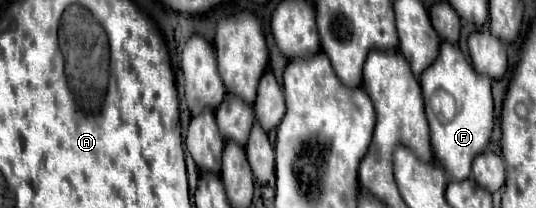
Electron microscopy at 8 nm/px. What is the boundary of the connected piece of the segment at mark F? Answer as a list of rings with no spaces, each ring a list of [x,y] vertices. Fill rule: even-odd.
[[[443,40],[439,44],[437,58],[421,74],[421,88],[423,88],[423,100],[425,100],[429,132],[431,132],[431,148],[435,158],[439,160],[439,164],[443,164],[451,180],[469,178],[473,158],[485,150],[493,132],[495,114],[493,114],[493,98],[491,98],[491,80],[487,76],[481,76],[473,68],[473,64],[461,52],[459,44]],[[437,90],[445,90],[457,102],[457,114],[447,122],[441,122],[429,104],[431,96]]]

